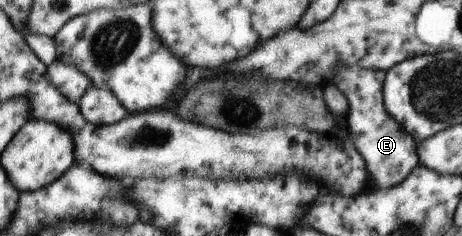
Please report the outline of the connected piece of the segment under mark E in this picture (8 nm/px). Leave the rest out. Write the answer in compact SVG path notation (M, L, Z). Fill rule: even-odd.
M348 68L338 72L330 82L348 100L345 126L354 148L366 164L370 188L373 190L390 189L402 184L420 162L416 142L384 108L382 90L385 75L383 69Z

